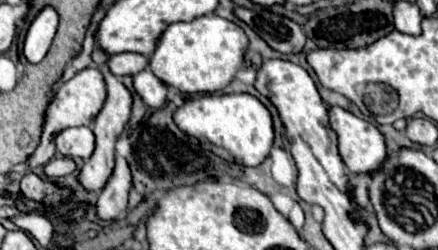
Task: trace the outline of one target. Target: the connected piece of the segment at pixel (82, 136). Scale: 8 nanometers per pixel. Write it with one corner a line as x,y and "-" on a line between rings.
88,126
64,128
56,136
56,150
68,158
90,158
94,150
94,134

